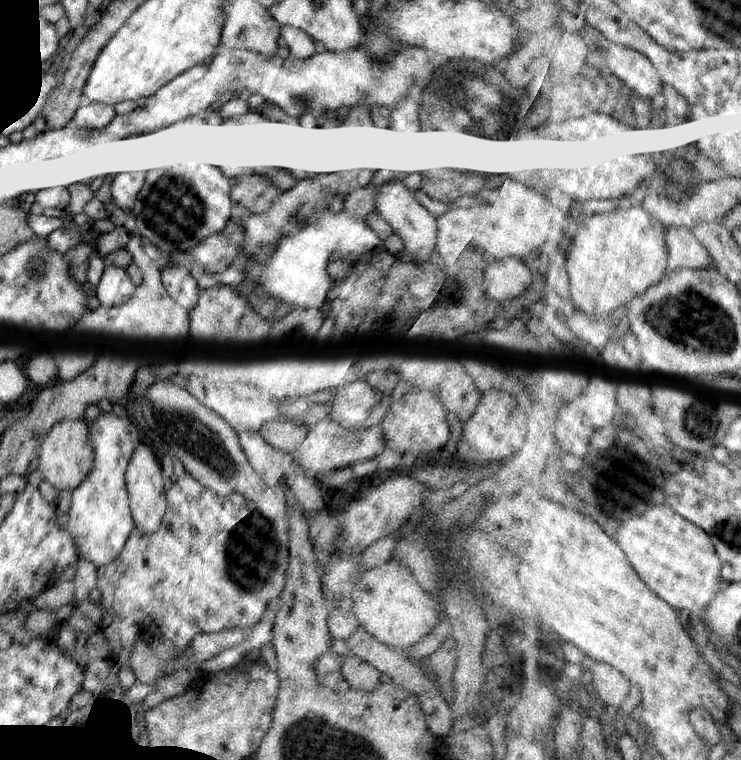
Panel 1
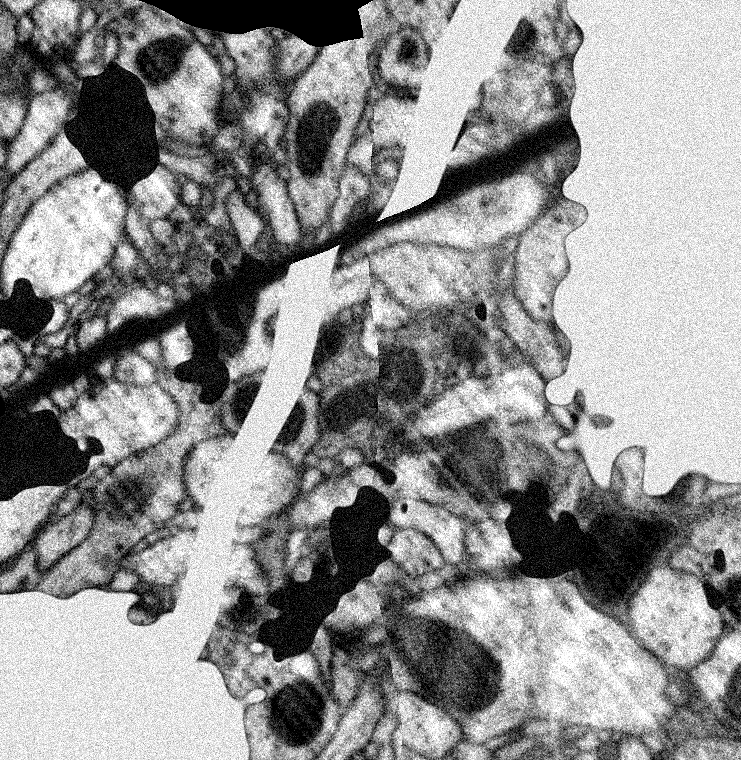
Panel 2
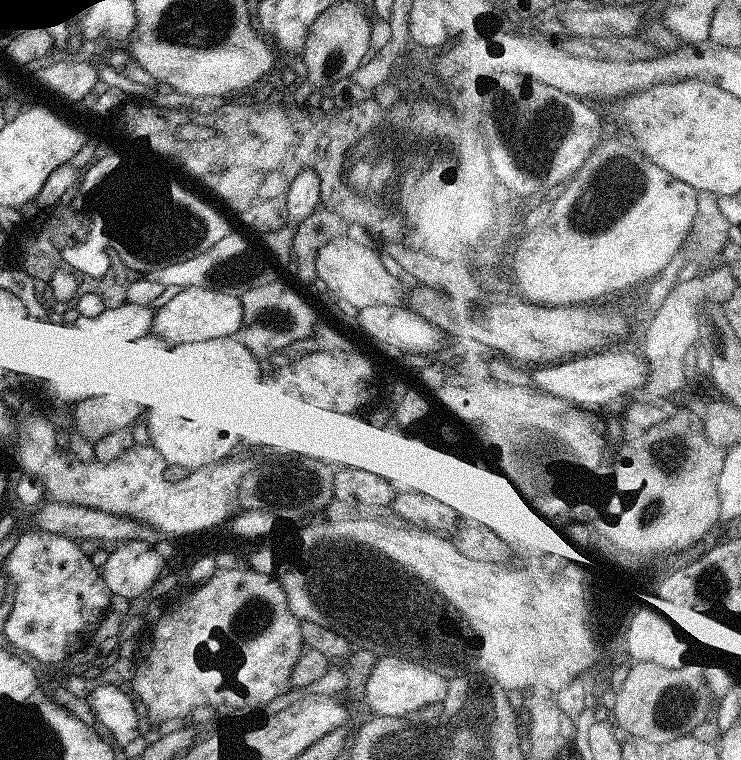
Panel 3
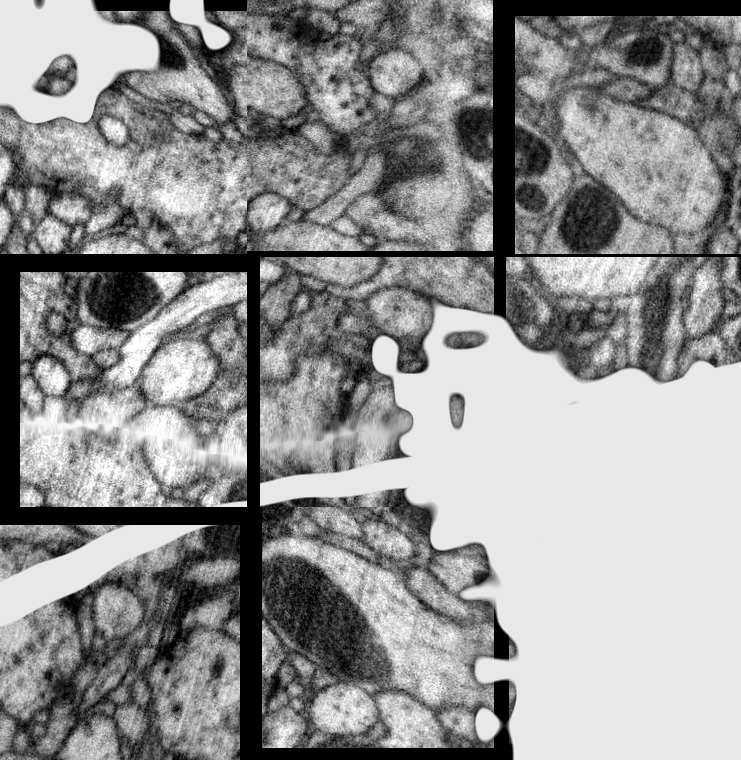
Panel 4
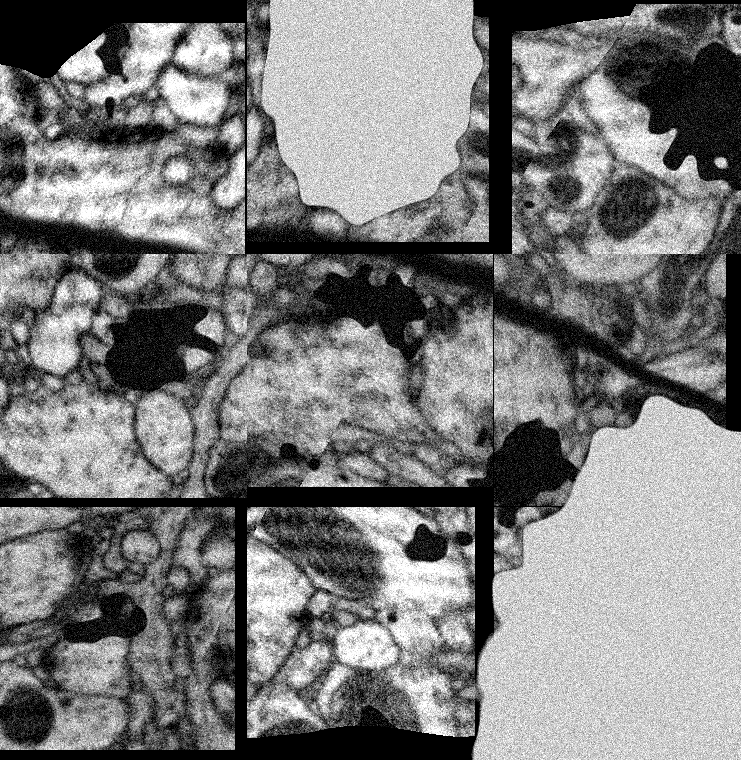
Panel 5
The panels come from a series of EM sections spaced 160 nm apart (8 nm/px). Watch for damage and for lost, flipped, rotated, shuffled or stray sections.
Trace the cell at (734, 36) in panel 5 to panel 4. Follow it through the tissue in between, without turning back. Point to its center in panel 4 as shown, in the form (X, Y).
(687, 73)

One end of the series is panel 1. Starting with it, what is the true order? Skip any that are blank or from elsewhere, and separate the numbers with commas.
1, 2, 3, 4, 5

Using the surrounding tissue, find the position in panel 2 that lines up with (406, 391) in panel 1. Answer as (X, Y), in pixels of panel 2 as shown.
(390, 528)

